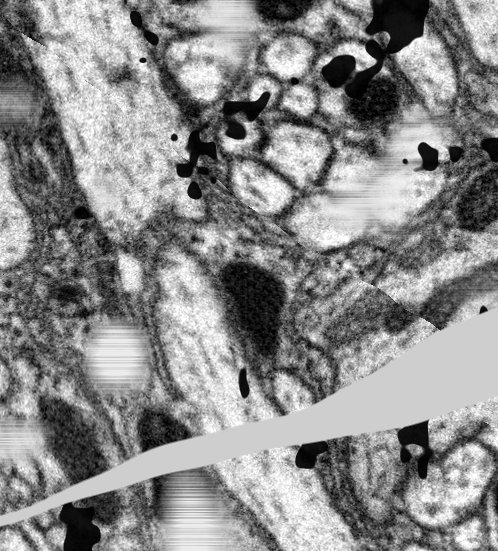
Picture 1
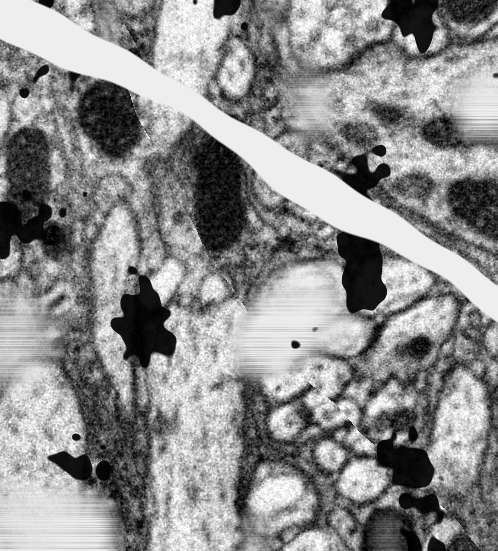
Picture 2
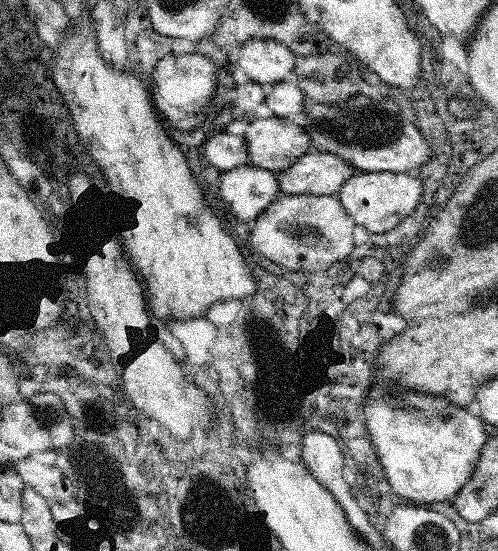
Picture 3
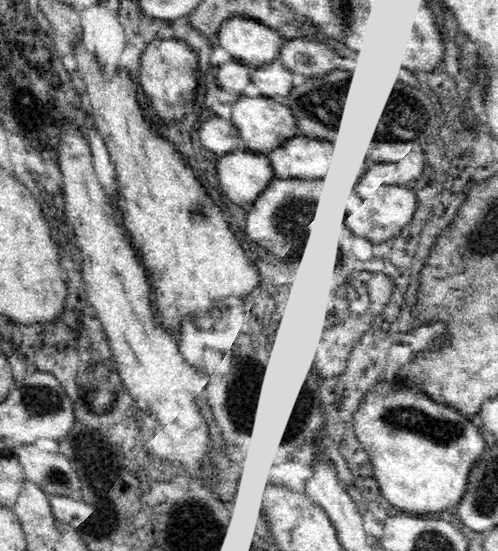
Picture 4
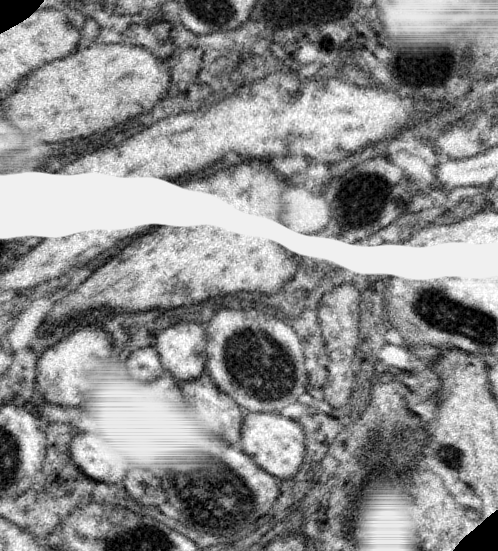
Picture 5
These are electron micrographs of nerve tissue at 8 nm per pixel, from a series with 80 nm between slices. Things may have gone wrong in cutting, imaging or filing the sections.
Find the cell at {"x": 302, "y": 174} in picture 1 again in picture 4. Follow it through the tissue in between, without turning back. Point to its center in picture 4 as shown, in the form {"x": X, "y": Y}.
{"x": 262, "y": 123}

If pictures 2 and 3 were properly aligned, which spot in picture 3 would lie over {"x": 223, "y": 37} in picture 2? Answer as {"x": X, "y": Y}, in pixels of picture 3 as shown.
{"x": 323, "y": 483}

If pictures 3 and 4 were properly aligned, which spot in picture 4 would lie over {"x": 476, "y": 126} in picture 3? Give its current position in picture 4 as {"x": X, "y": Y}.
{"x": 481, "y": 142}

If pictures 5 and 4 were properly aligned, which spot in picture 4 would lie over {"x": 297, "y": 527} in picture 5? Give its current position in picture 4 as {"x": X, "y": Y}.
{"x": 451, "y": 162}

